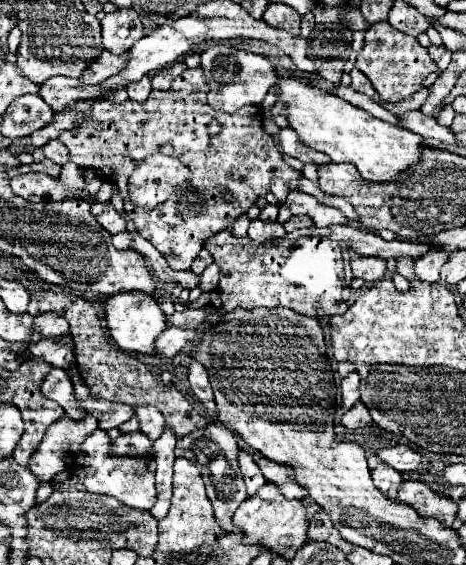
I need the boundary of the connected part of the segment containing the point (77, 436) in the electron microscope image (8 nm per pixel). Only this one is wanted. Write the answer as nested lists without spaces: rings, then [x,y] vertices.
[[[86,412],[84,418],[58,418],[48,426],[36,454],[30,458],[30,472],[40,478],[42,482],[52,482],[52,478],[60,472],[70,470],[76,450],[80,444],[98,428],[96,418]]]

